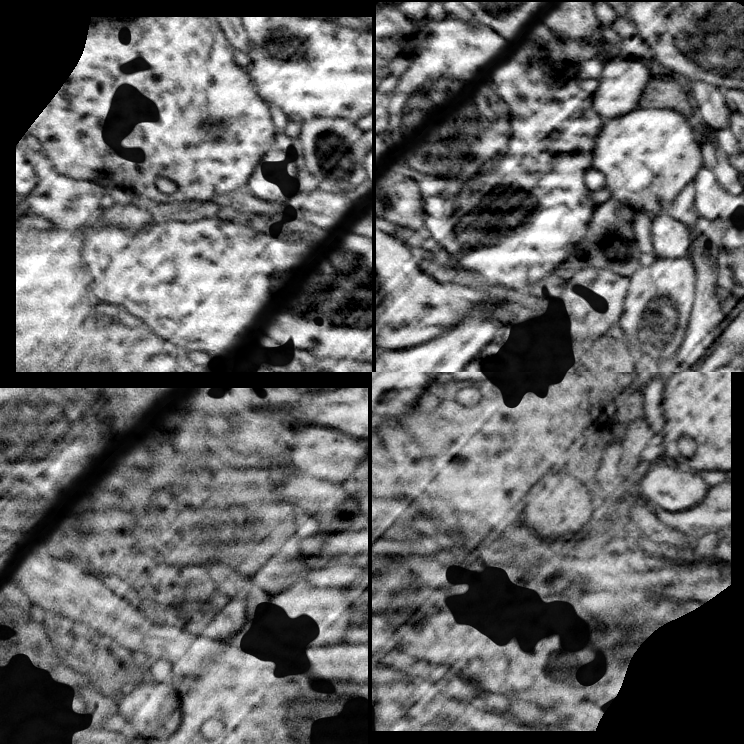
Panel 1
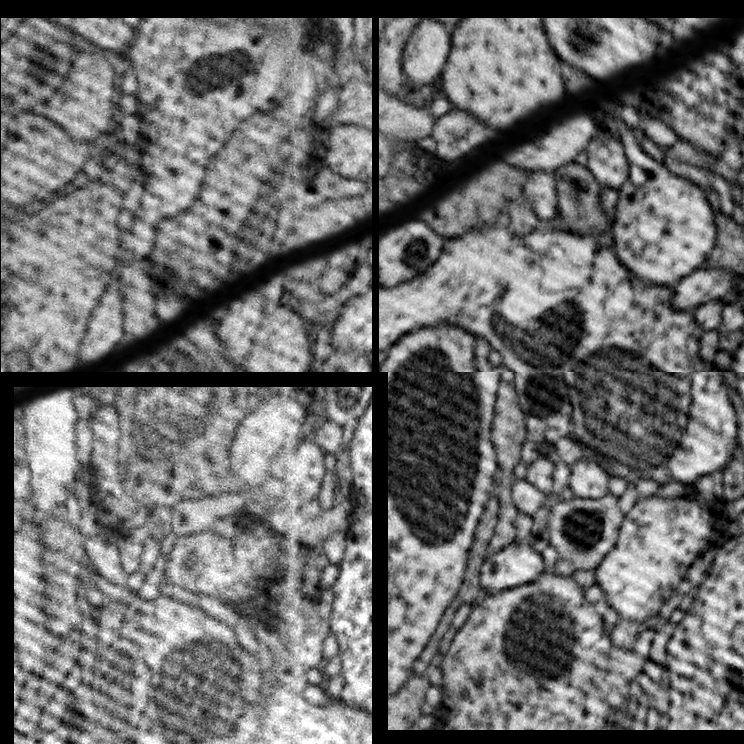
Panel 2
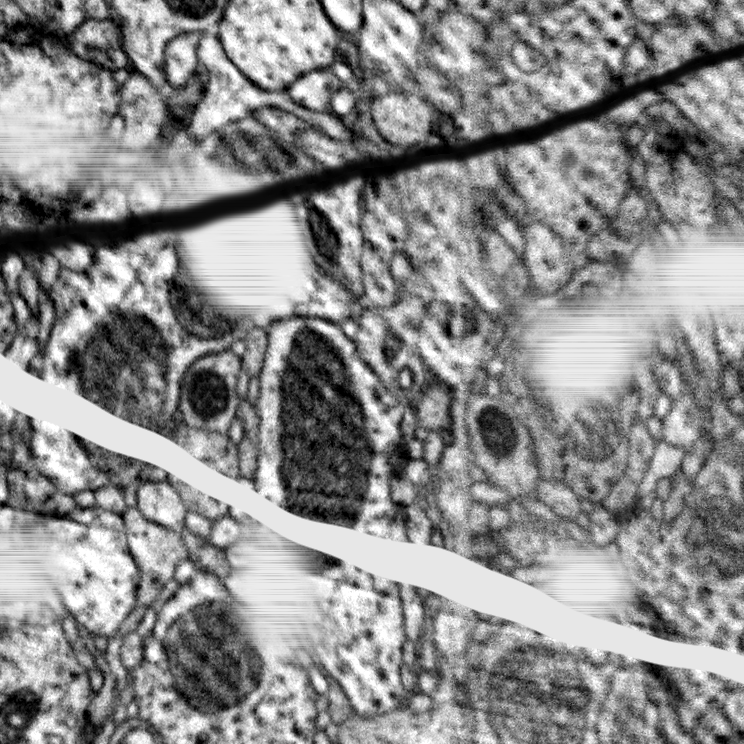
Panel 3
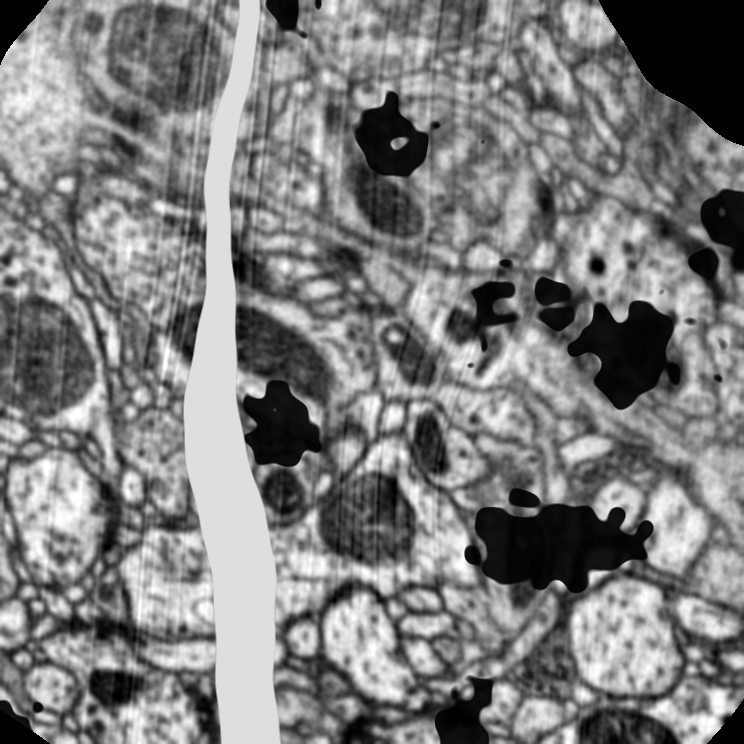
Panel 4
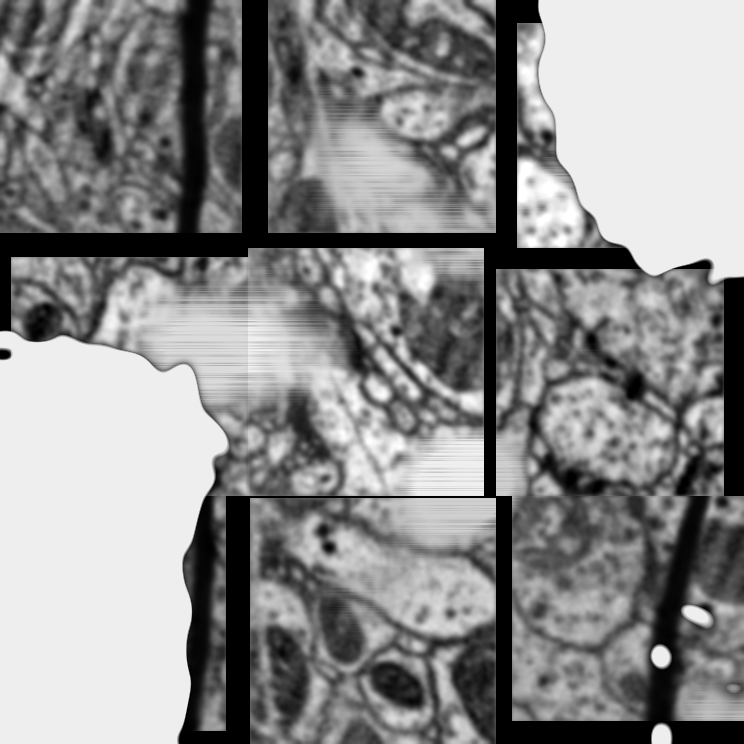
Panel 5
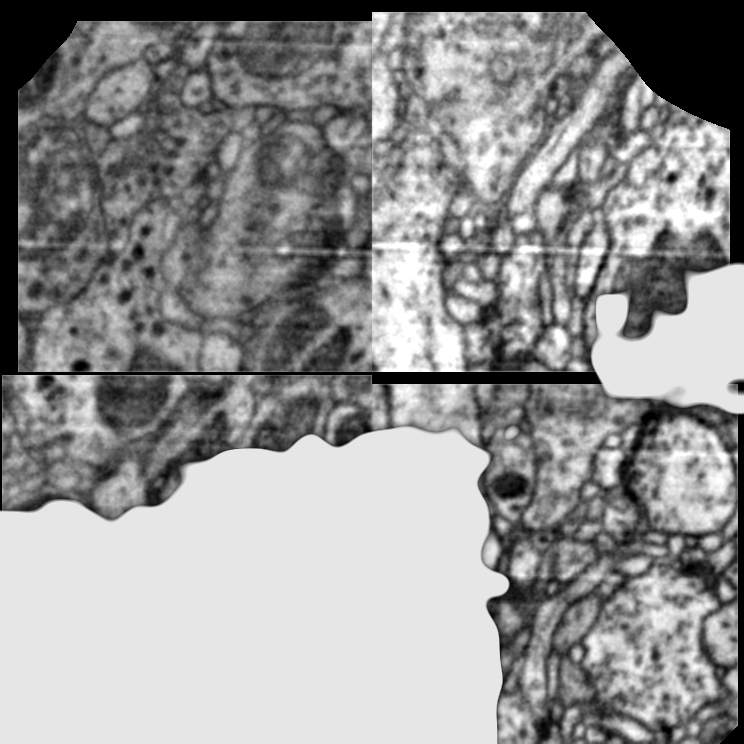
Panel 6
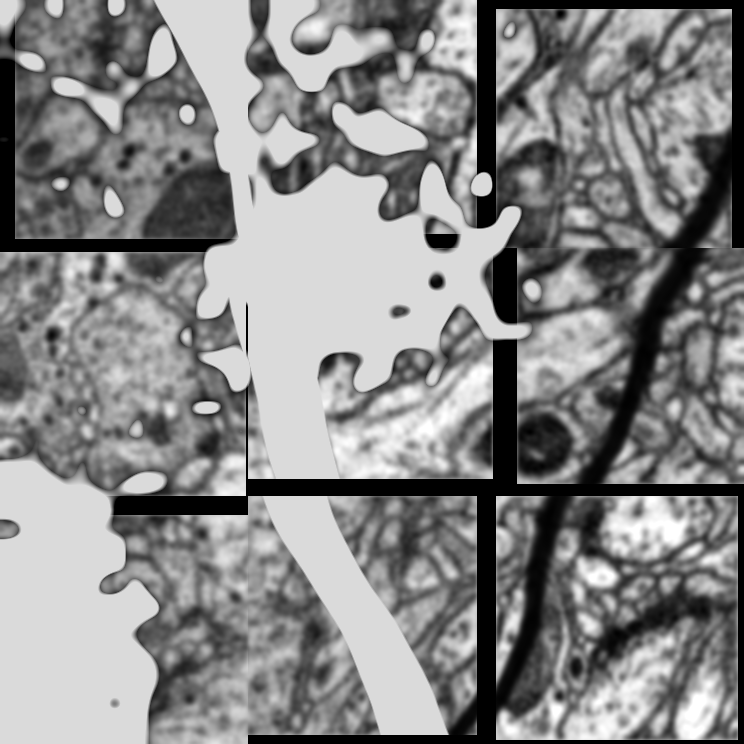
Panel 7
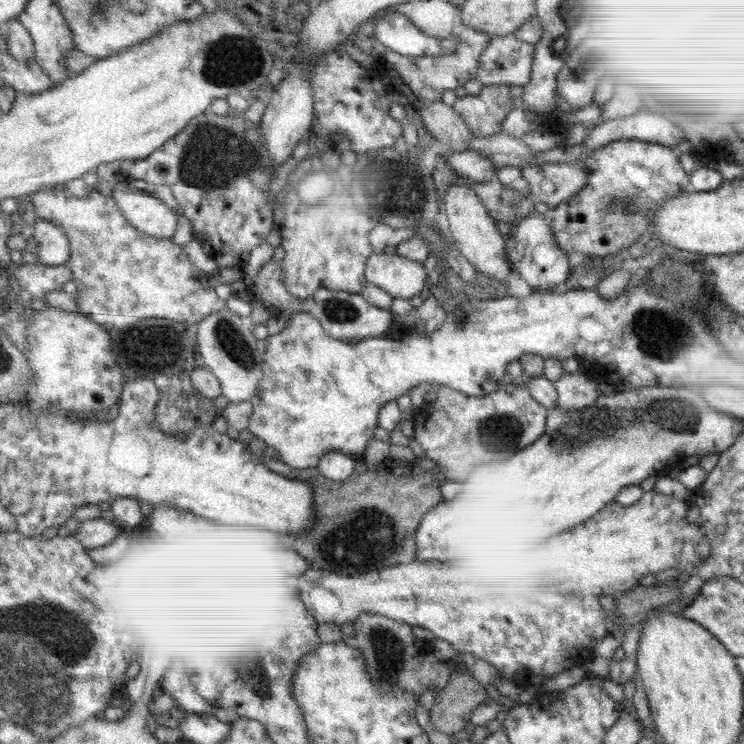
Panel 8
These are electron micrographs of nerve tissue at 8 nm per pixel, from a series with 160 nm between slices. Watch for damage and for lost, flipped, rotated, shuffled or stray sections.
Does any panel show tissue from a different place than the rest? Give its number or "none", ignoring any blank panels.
8

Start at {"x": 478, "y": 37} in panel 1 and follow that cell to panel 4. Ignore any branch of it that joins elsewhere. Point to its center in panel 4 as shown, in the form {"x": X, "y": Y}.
{"x": 387, "y": 520}

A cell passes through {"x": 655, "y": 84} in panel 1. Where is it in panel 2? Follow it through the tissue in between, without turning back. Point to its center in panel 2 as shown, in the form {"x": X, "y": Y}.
{"x": 731, "y": 255}

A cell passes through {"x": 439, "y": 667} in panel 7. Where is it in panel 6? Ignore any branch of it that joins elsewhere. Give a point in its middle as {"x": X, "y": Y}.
{"x": 593, "y": 249}

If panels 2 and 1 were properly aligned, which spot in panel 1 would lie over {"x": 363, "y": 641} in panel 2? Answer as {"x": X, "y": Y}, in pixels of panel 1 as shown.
{"x": 167, "y": 302}

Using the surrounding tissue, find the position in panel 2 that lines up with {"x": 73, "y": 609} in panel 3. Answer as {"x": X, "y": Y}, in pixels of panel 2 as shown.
{"x": 677, "y": 584}

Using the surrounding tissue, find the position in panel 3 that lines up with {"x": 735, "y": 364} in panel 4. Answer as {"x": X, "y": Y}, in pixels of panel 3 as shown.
{"x": 573, "y": 87}

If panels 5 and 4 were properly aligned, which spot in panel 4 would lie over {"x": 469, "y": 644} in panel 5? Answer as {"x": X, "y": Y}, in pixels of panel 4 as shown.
{"x": 368, "y": 481}

